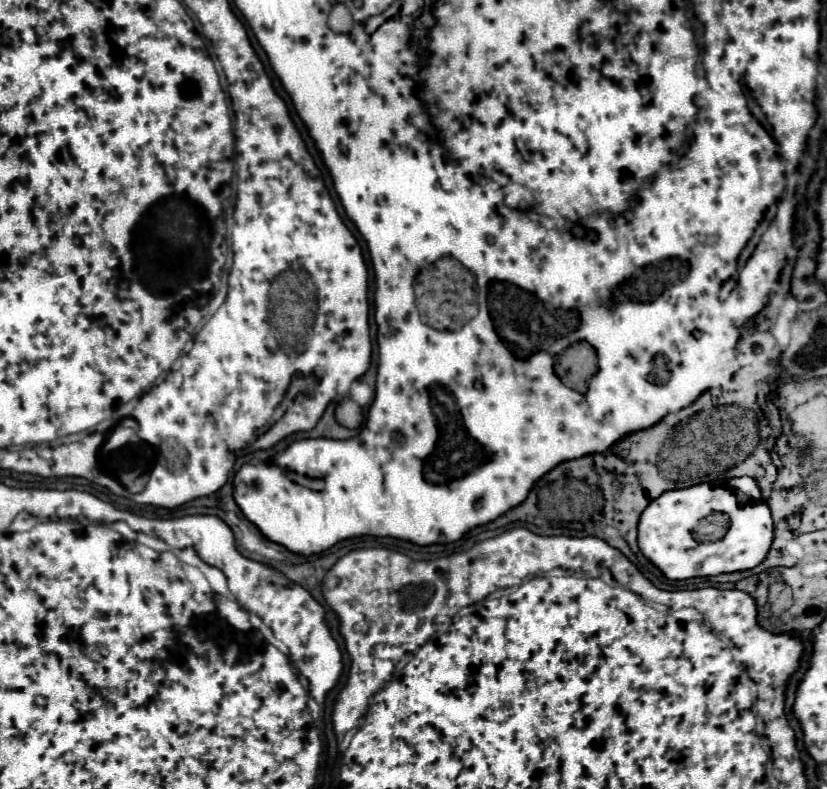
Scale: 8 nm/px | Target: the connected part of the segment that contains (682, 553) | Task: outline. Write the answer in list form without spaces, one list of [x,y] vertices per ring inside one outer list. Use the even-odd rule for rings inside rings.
[[[742,476],[742,478],[732,478],[724,482],[704,482],[696,484],[690,488],[682,490],[670,490],[658,496],[648,504],[648,508],[640,516],[638,524],[638,546],[642,554],[654,562],[662,574],[670,580],[686,580],[686,578],[696,578],[696,576],[716,576],[716,574],[726,574],[726,572],[740,572],[740,570],[750,570],[758,566],[760,562],[766,560],[774,540],[774,522],[768,504],[762,498],[762,492],[756,484],[754,478]],[[712,512],[724,512],[730,516],[730,530],[722,540],[716,542],[698,542],[694,538],[694,526],[700,522],[702,516],[708,516]]]

